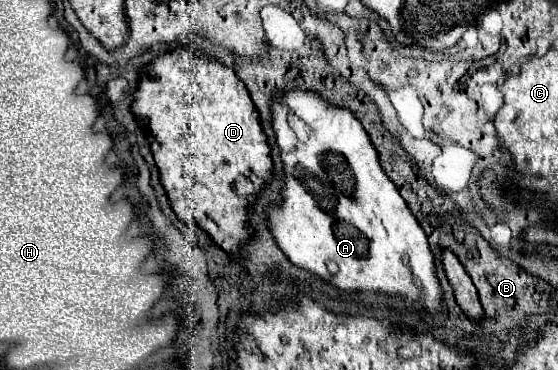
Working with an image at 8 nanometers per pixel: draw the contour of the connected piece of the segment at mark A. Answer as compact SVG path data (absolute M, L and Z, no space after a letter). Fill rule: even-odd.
M291 91L291 93L285 93L283 97L277 97L273 103L273 129L277 133L277 145L281 149L281 159L283 159L287 183L283 187L285 203L281 207L269 207L269 229L271 229L279 249L289 257L289 261L293 265L297 265L299 269L305 269L305 271L321 277L323 281L327 281L329 285L333 285L341 291L357 291L357 293L371 293L371 295L381 293L381 295L403 297L403 299L411 301L415 309L427 309L431 315L441 313L445 307L443 305L443 289L441 289L439 279L437 279L435 257L431 253L427 235L425 235L425 231L421 231L421 225L417 223L417 219L413 219L413 213L409 211L409 207L405 205L405 201L397 193L397 187L383 173L383 169L377 161L377 151L371 145L369 135L365 133L361 123L353 117L353 113L347 109L331 107L329 103L325 103L319 95L315 95L311 91Z

